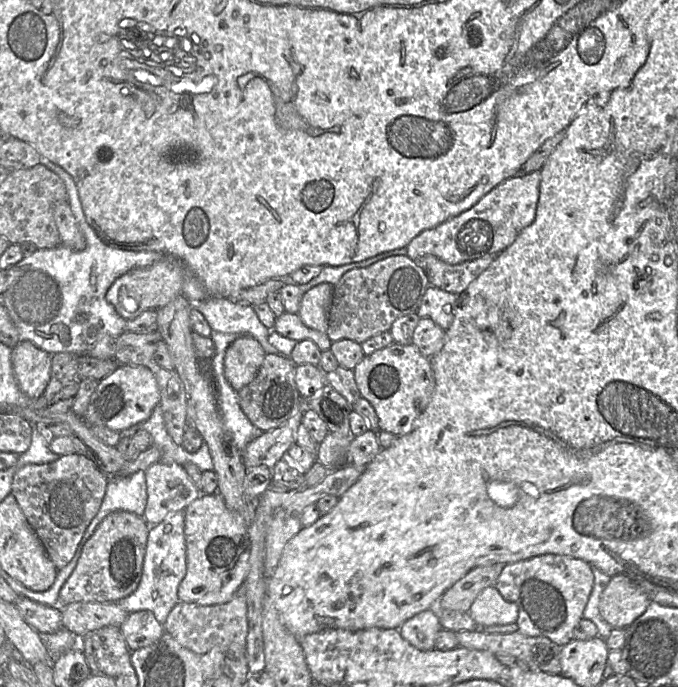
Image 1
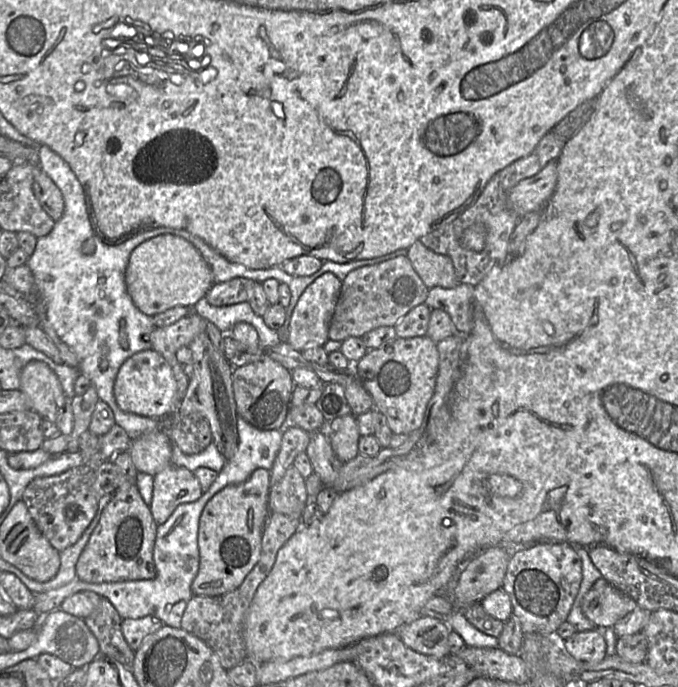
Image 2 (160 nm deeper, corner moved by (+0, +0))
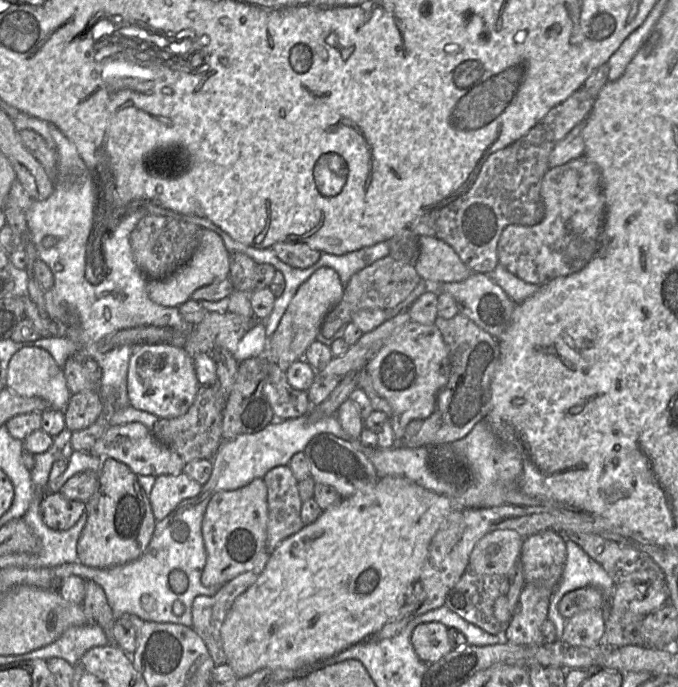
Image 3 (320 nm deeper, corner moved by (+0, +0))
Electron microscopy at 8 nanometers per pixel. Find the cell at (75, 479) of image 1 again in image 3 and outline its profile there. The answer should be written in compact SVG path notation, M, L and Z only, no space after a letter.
M60 492L45 494L40 503L43 522L56 531L68 530L74 526L84 511L84 502L70 500Z

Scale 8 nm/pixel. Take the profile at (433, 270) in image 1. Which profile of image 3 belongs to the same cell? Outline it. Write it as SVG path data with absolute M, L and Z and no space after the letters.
M581 87L556 105L523 137L511 145L492 153L483 163L471 186L448 205L417 218L410 228L418 236L434 237L447 243L472 273L490 274L498 265L497 245L502 231L509 225L535 225L544 217L540 190L548 171L550 152L577 124L590 113L595 98Z

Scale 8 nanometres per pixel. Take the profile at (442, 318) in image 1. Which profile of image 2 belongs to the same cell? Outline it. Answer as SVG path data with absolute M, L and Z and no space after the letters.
M459 284L455 288L434 287L429 289L425 304L430 309L447 312L459 334L468 335L472 329L471 303L475 287Z

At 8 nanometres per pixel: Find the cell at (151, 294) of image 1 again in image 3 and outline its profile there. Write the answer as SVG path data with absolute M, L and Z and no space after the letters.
M208 229L200 230L199 244L192 257L185 264L165 278L147 279L148 296L156 304L165 307L179 307L191 298L195 290L229 278L229 258L230 253L217 233Z

